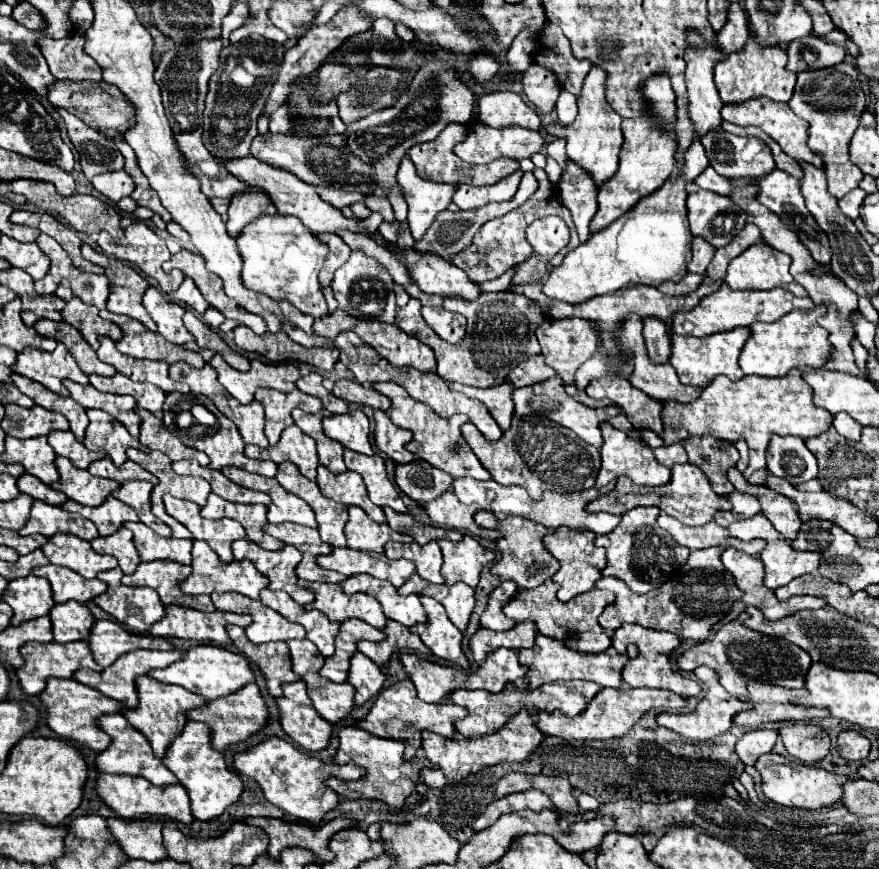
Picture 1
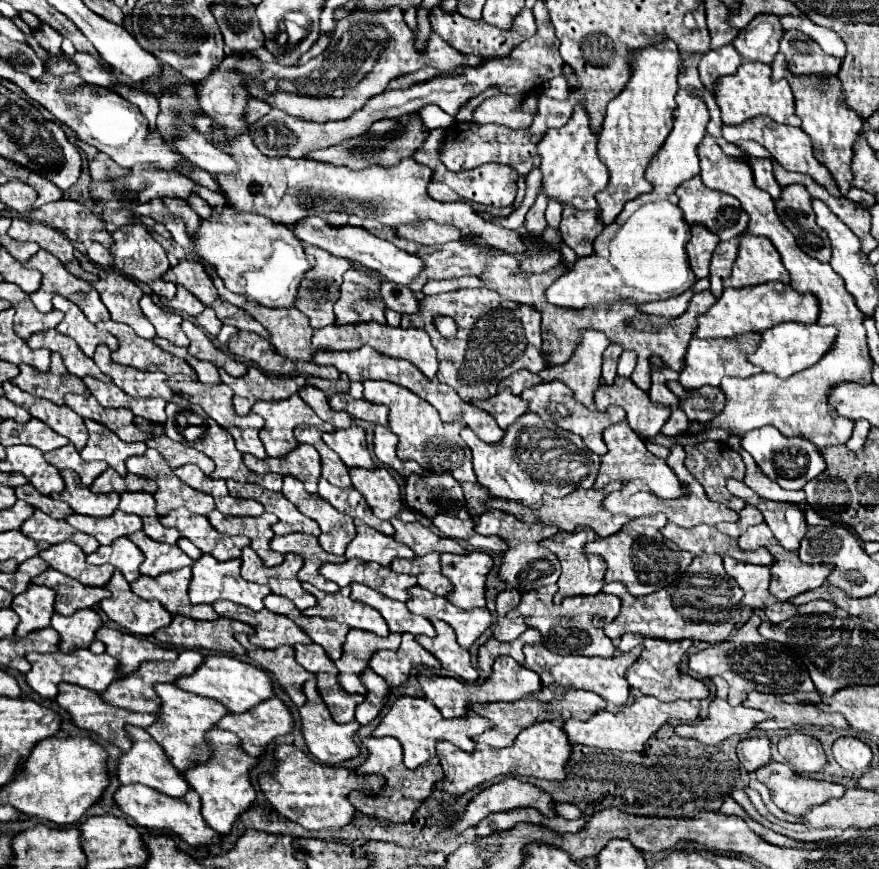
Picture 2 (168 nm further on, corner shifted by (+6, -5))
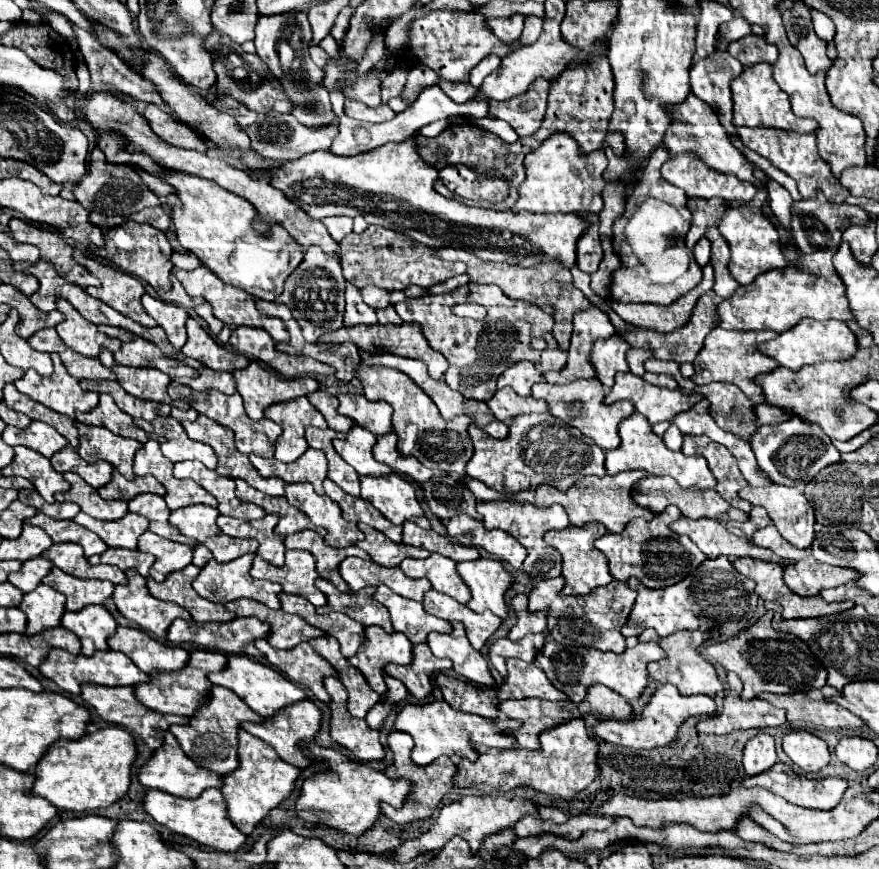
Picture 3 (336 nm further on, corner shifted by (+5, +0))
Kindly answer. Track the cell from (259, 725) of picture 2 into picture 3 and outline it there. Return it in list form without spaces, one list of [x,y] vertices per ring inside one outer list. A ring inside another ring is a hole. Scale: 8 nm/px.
[[[299,701],[299,703],[291,705],[291,707],[283,707],[283,711],[279,711],[275,717],[267,719],[267,721],[261,723],[261,725],[243,723],[243,729],[249,731],[251,735],[263,739],[265,743],[269,743],[269,745],[277,751],[277,755],[279,755],[283,761],[287,761],[287,763],[291,763],[291,765],[303,769],[303,767],[311,765],[311,761],[313,761],[311,757],[305,755],[303,745],[309,743],[311,737],[315,737],[315,735],[319,733],[319,729],[321,729],[321,719],[323,719],[323,711],[321,711],[313,701]]]

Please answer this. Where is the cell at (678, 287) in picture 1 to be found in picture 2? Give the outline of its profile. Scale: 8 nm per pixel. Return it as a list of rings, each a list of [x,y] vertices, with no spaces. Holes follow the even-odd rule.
[[[708,278],[696,280],[696,282],[694,282],[694,288],[688,288],[686,292],[682,292],[682,296],[674,296],[674,298],[670,298],[670,300],[662,300],[662,302],[658,300],[658,302],[654,302],[654,304],[642,304],[640,312],[644,312],[644,314],[654,314],[654,316],[664,316],[664,318],[676,318],[676,316],[680,316],[680,314],[686,312],[690,298],[692,298],[694,294],[698,294],[700,290],[706,290],[708,286],[710,286]]]

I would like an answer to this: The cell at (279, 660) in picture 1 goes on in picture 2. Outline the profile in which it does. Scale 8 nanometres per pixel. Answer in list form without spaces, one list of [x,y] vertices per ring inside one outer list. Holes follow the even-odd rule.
[[[240,636],[248,658],[252,660],[252,664],[260,666],[262,670],[270,672],[278,686],[288,694],[288,698],[294,702],[294,706],[302,706],[304,694],[302,694],[302,684],[306,680],[310,680],[310,672],[304,670],[296,660],[294,660],[294,648],[292,646],[282,646],[276,650],[264,650],[258,646],[252,646],[244,636]]]

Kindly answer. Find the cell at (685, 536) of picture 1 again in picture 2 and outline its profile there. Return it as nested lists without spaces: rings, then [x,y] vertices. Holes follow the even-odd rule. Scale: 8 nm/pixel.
[[[668,522],[662,528],[662,536],[672,540],[678,548],[688,550],[692,556],[700,556],[700,554],[728,554],[734,560],[740,562],[750,562],[750,564],[766,564],[770,566],[772,554],[766,548],[760,548],[756,552],[752,550],[740,550],[736,540],[730,536],[724,536],[722,532],[718,532],[714,526],[694,526],[694,528],[680,528],[672,522]]]

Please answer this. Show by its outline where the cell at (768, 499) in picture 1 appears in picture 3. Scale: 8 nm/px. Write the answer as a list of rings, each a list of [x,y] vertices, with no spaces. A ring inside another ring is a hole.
[[[773,483],[773,485],[767,485],[767,487],[745,487],[739,495],[745,501],[749,501],[751,505],[759,505],[759,507],[767,509],[767,513],[769,513],[771,521],[775,523],[777,531],[791,545],[795,545],[799,549],[811,547],[811,543],[815,539],[815,515],[813,515],[811,503],[807,501],[807,497],[797,487],[783,487],[783,485]]]

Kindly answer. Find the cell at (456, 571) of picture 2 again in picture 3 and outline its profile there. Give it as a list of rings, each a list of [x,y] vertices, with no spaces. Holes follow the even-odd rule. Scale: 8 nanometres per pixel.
[[[475,559],[457,563],[457,571],[461,579],[471,589],[471,601],[467,607],[471,611],[483,613],[493,611],[497,617],[507,619],[509,607],[505,603],[505,591],[513,585],[513,575],[505,571],[505,567],[495,559]]]

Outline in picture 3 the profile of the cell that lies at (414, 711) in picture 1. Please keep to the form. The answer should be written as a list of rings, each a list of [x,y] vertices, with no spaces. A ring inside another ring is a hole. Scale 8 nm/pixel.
[[[435,701],[435,703],[427,703],[427,705],[405,705],[397,715],[395,727],[397,727],[397,731],[405,731],[413,737],[415,747],[413,747],[411,759],[417,765],[429,765],[441,755],[447,755],[453,759],[467,757],[467,759],[475,761],[477,751],[473,749],[473,743],[479,743],[485,747],[495,747],[495,749],[515,749],[515,745],[513,745],[515,737],[511,735],[511,731],[517,729],[519,723],[509,719],[507,715],[503,715],[501,721],[485,719],[479,715],[457,711],[445,701]]]

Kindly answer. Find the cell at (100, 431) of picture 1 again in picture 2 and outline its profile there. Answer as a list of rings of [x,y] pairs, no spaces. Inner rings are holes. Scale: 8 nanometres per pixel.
[[[86,420],[86,428],[88,444],[80,450],[80,456],[88,462],[104,460],[120,476],[126,476],[126,458],[146,452],[144,442],[122,442],[116,434],[112,434],[104,424],[98,424],[96,420]]]

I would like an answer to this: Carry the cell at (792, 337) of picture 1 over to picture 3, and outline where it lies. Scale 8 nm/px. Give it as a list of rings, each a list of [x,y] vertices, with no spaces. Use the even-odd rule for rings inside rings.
[[[803,319],[799,325],[795,325],[793,329],[781,333],[777,339],[759,343],[759,351],[769,355],[771,359],[779,361],[783,367],[789,367],[793,371],[801,369],[803,365],[811,365],[811,363],[819,363],[819,361],[847,361],[855,355],[855,351],[859,349],[857,339],[853,335],[853,331],[843,323],[843,321],[815,321],[815,319]]]

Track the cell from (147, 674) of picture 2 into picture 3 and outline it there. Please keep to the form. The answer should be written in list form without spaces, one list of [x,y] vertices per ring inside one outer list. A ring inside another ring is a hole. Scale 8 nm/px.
[[[197,649],[197,651],[191,653],[191,659],[189,659],[185,669],[175,671],[175,673],[151,673],[151,683],[143,683],[143,685],[135,687],[135,695],[143,705],[151,707],[153,711],[191,717],[199,711],[201,705],[205,705],[209,691],[213,687],[213,683],[209,683],[207,675],[211,671],[221,671],[223,665],[227,665],[227,655]]]

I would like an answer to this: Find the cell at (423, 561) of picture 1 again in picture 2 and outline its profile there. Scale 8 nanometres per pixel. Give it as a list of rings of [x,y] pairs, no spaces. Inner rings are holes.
[[[426,554],[426,556],[416,556],[414,560],[394,560],[390,564],[394,572],[404,572],[404,574],[414,574],[418,578],[418,584],[438,596],[446,596],[452,586],[450,580],[440,574],[440,554]]]

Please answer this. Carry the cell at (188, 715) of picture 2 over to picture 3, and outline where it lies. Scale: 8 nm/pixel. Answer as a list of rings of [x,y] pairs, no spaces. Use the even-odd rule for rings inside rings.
[[[213,687],[205,707],[197,711],[197,715],[191,717],[189,725],[173,725],[169,731],[177,737],[179,745],[191,757],[195,763],[201,767],[215,771],[215,773],[231,773],[235,767],[239,767],[239,757],[237,757],[237,733],[241,729],[243,721],[251,723],[265,723],[265,717],[257,715],[247,703],[243,703],[233,691],[227,687]]]

